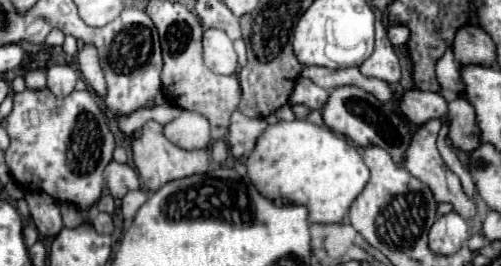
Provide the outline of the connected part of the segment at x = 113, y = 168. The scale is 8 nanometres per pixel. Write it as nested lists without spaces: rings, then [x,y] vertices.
[[[115,160],[109,162],[103,174],[103,184],[109,190],[109,194],[115,200],[115,206],[121,208],[121,200],[127,192],[139,190],[139,178],[137,172],[129,164],[119,164]]]

